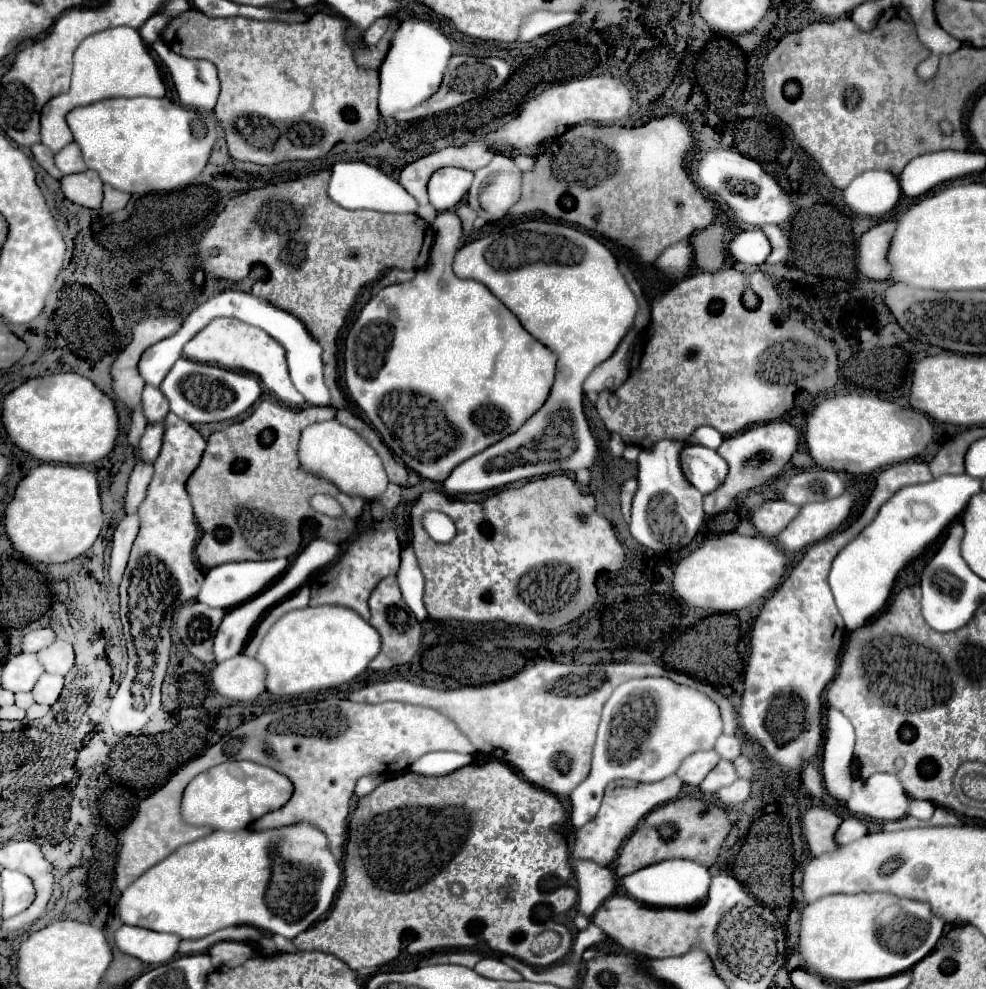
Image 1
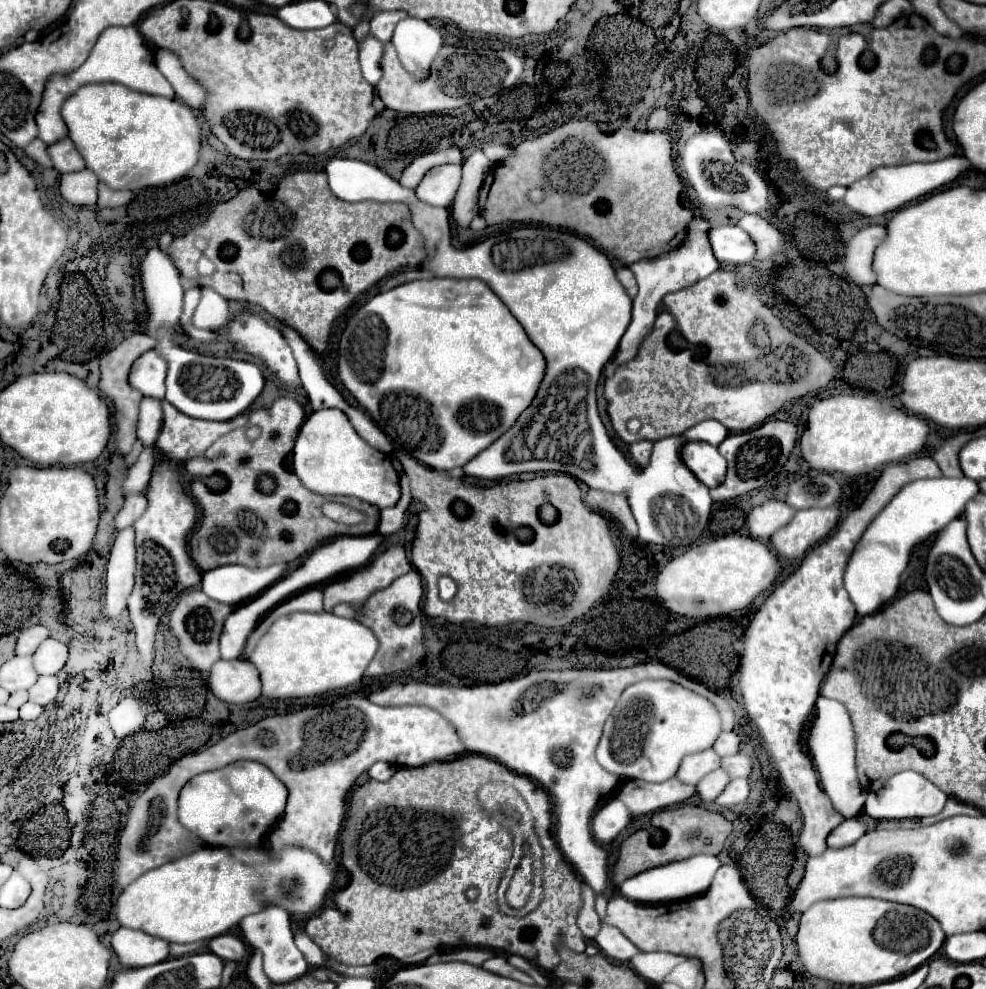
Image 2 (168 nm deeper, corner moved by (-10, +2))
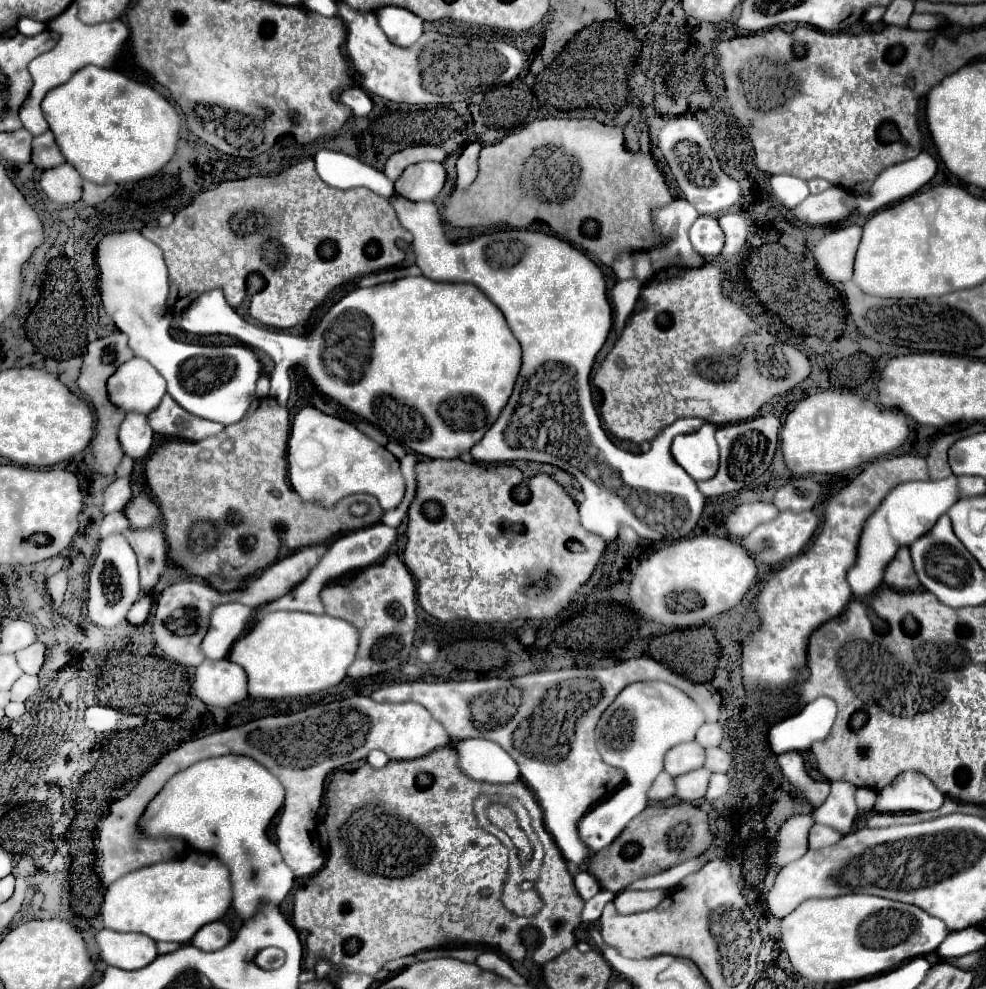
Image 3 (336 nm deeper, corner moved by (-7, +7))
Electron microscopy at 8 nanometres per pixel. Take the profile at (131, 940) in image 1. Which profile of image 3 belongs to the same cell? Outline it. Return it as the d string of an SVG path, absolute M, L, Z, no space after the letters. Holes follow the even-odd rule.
M103 929L95 935L95 939L101 949L101 959L107 965L119 969L141 969L159 955L157 943L141 933L119 933Z

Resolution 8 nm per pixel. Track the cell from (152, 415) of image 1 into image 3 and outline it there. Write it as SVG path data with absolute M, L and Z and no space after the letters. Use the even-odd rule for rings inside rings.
M129 413L119 429L119 441L125 455L139 459L145 457L153 443L153 429L147 425L147 415Z

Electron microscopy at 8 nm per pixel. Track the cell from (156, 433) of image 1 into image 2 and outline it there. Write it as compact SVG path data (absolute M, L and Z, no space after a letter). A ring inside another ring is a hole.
M144 448L138 462L128 470L128 478L122 484L122 494L130 496L130 494L144 492L152 476L152 466L154 466L154 448L150 450Z

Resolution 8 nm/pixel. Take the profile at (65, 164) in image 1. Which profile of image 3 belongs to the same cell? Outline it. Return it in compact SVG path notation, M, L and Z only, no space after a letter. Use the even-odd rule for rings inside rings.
M51 131L39 135L33 139L33 155L31 161L39 167L39 169L53 169L55 165L63 165L67 163L67 159L63 157L63 153L59 153L59 147L55 145L55 137Z

